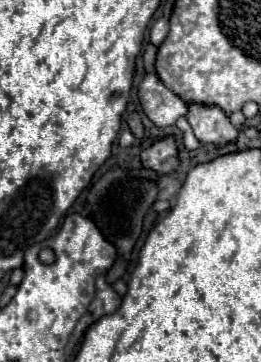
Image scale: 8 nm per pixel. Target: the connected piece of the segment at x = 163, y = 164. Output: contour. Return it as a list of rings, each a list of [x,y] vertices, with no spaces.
[[[168,137],[168,139],[162,139],[162,141],[156,141],[152,147],[148,147],[146,151],[142,151],[142,163],[160,173],[160,175],[166,175],[170,171],[176,169],[178,165],[178,151],[176,151],[176,145],[174,145],[174,139]]]

